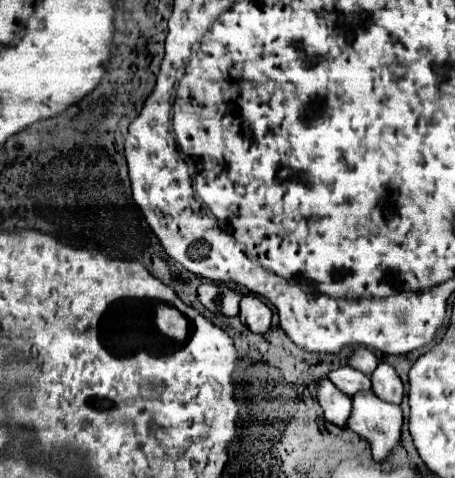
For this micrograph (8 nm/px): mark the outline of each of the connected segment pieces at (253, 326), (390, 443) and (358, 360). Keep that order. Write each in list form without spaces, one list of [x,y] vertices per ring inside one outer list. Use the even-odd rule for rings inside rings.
[[[244,296],[240,302],[240,320],[254,334],[266,334],[270,330],[272,310],[258,296]]]
[[[360,392],[352,398],[352,406],[348,428],[368,440],[376,462],[386,460],[400,442],[404,424],[400,406],[380,400],[374,392]]]
[[[358,348],[350,356],[350,366],[356,368],[356,370],[360,370],[360,372],[364,372],[366,376],[372,376],[372,372],[376,370],[378,364],[380,364],[380,358],[374,352],[366,350],[366,348]]]

